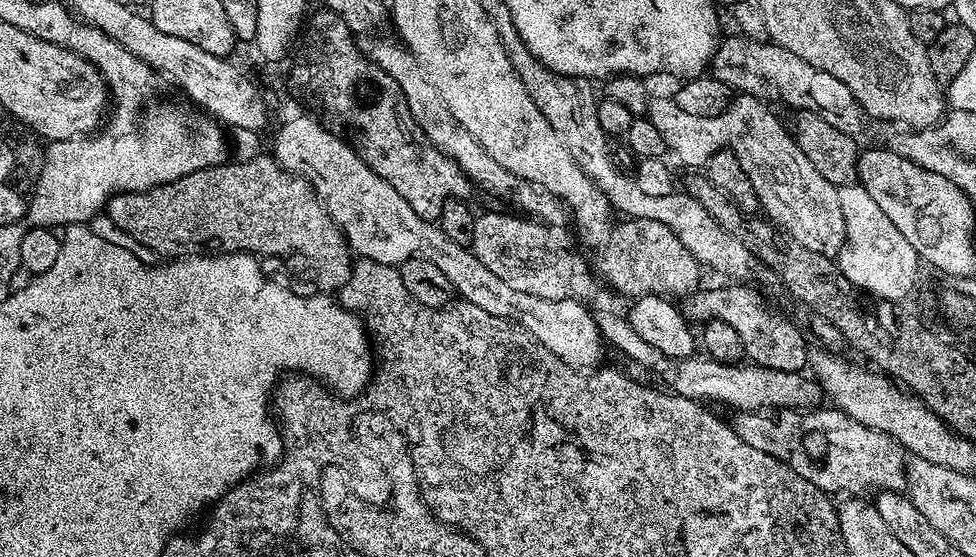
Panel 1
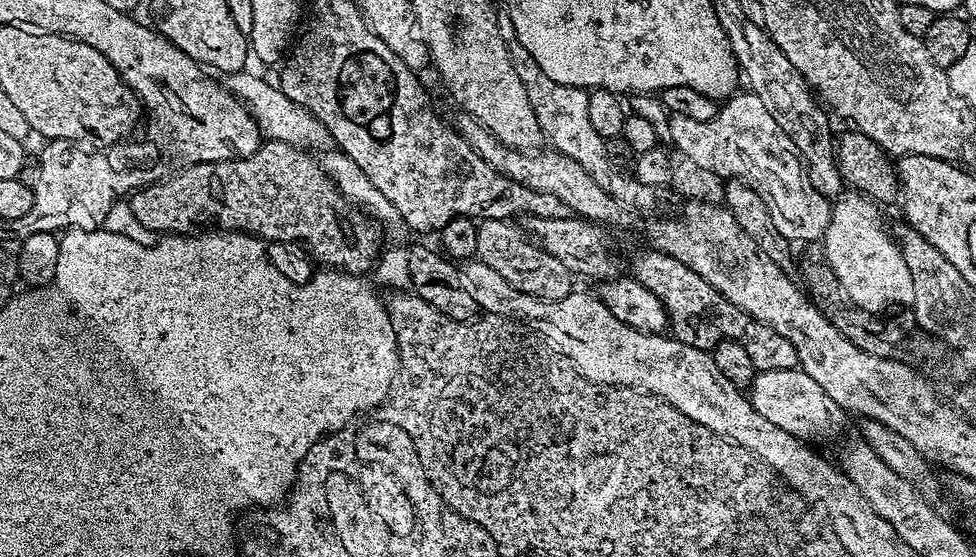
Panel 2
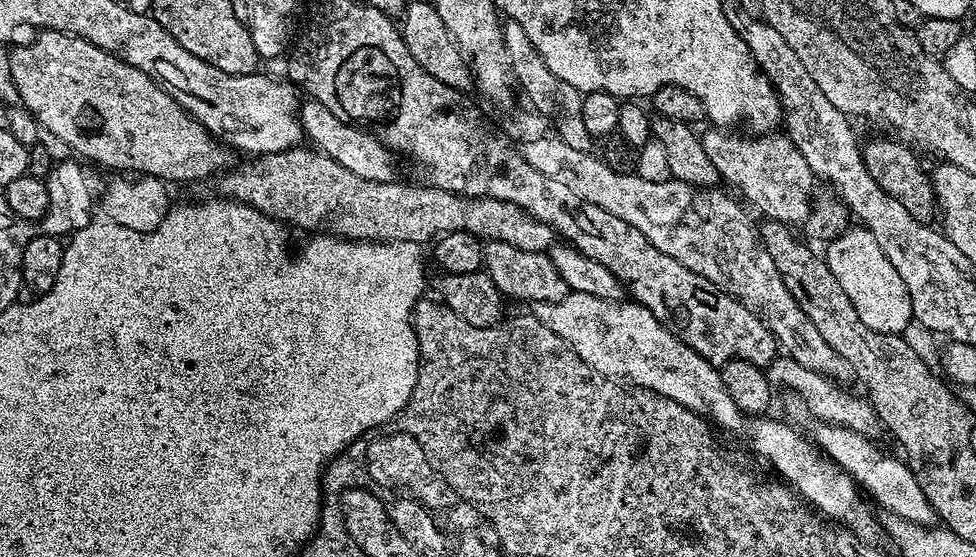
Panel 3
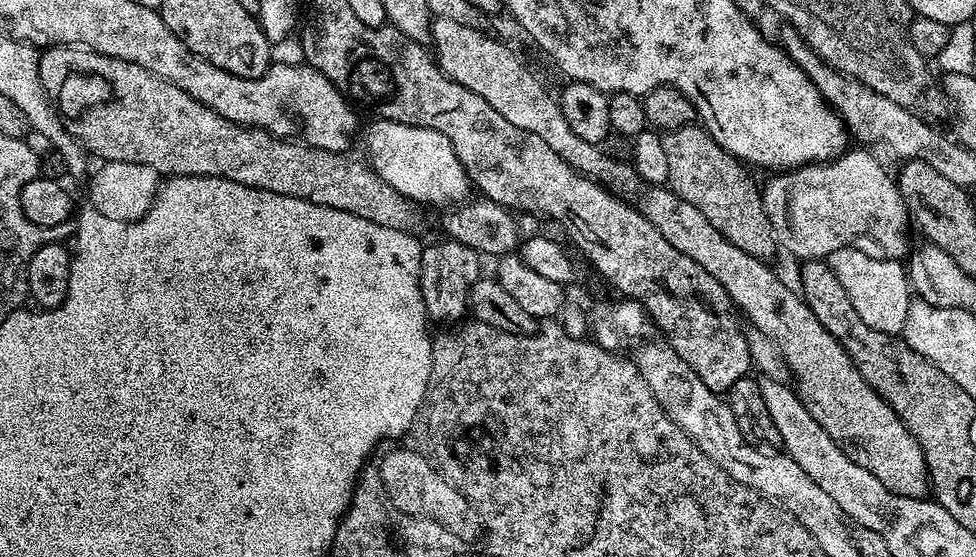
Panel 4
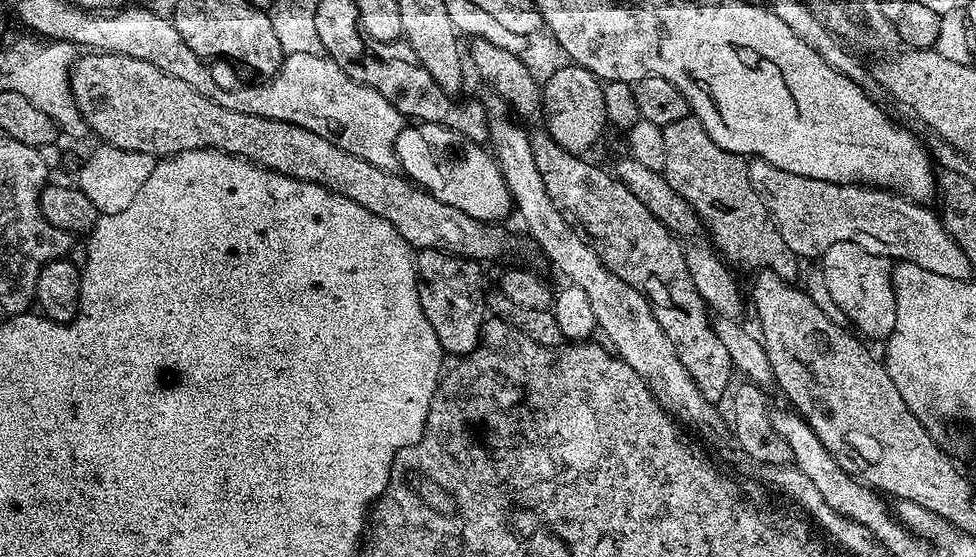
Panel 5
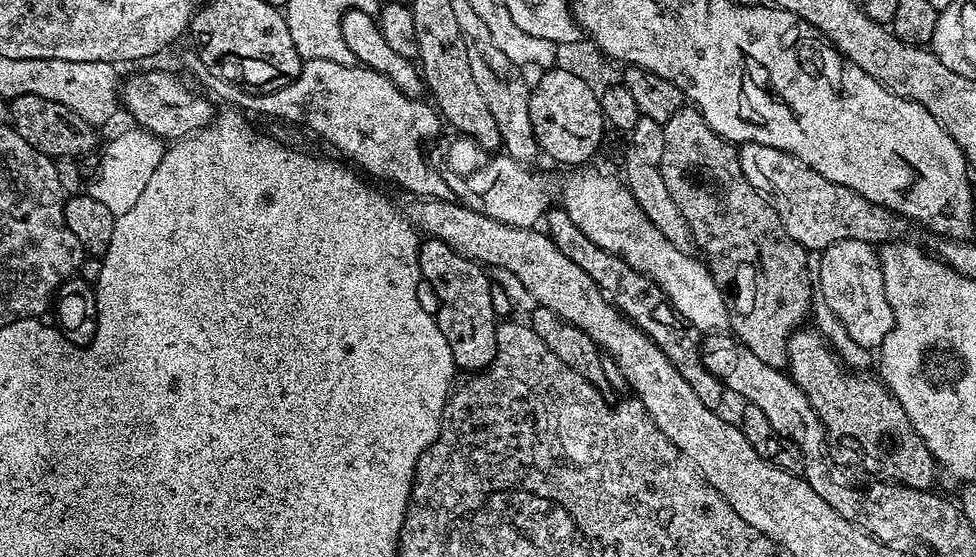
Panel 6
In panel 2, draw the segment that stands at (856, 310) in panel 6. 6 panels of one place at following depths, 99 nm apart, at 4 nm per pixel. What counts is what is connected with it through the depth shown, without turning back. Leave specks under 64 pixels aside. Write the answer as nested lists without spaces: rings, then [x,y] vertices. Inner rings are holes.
[[[837,199],[832,204],[832,217],[822,237],[822,245],[823,259],[828,268],[834,270],[834,278],[838,278],[848,303],[873,314],[881,314],[895,304],[911,306],[914,302],[914,278],[910,266],[906,266],[906,258],[902,258],[897,241],[893,237],[891,240],[880,229],[871,203],[863,199],[844,199]]]

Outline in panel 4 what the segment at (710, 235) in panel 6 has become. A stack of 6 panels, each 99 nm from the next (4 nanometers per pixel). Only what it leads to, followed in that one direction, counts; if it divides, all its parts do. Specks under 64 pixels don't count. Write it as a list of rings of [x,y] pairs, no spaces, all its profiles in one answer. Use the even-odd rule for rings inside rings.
[[[695,123],[688,124],[685,128],[679,128],[673,132],[663,133],[664,149],[666,150],[666,163],[670,166],[668,184],[673,192],[677,192],[683,200],[690,202],[690,206],[698,206],[706,218],[710,218],[710,226],[720,231],[738,250],[746,250],[746,254],[756,256],[759,260],[771,261],[771,256],[778,252],[772,224],[768,221],[768,215],[764,209],[764,197],[761,189],[756,188],[754,181],[748,177],[749,169],[741,161],[737,160],[716,141],[709,132]]]

